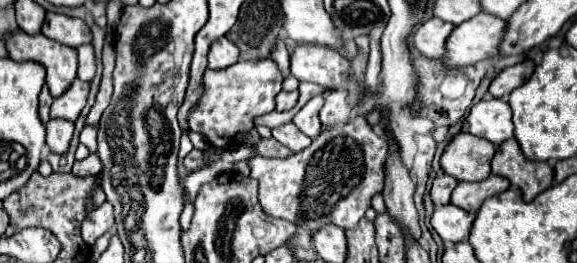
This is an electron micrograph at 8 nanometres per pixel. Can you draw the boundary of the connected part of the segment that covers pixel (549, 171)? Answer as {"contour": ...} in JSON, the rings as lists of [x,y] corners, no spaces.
{"contour":[[[509,138],[497,148],[491,172],[507,178],[513,188],[519,188],[525,202],[531,202],[553,184],[553,168],[547,162],[527,160],[515,138]]]}

